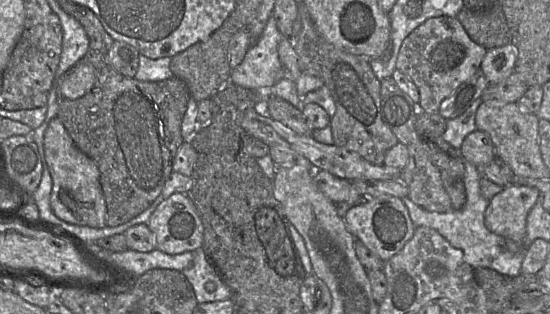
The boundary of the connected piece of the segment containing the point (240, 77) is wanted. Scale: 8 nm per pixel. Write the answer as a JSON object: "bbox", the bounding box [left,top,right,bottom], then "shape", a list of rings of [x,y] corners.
{"bbox":[231,17,287,102],"shape":[[[271,17],[260,35],[249,47],[243,61],[231,69],[231,84],[251,89],[259,94],[259,102],[268,98],[268,89],[287,76],[278,54],[283,36]]]}

